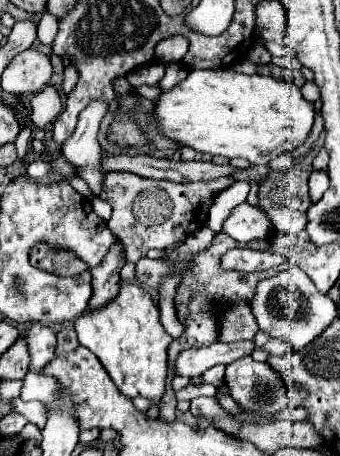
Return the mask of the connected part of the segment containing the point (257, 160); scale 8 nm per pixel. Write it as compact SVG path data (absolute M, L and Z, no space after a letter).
M228 68L218 70L190 70L188 78L176 84L172 90L162 92L158 106L154 108L154 120L162 134L176 144L190 146L198 152L224 158L246 158L252 166L268 164L280 154L294 152L306 142L314 126L314 102L308 102L300 88L290 80L280 80L262 74L240 74Z

